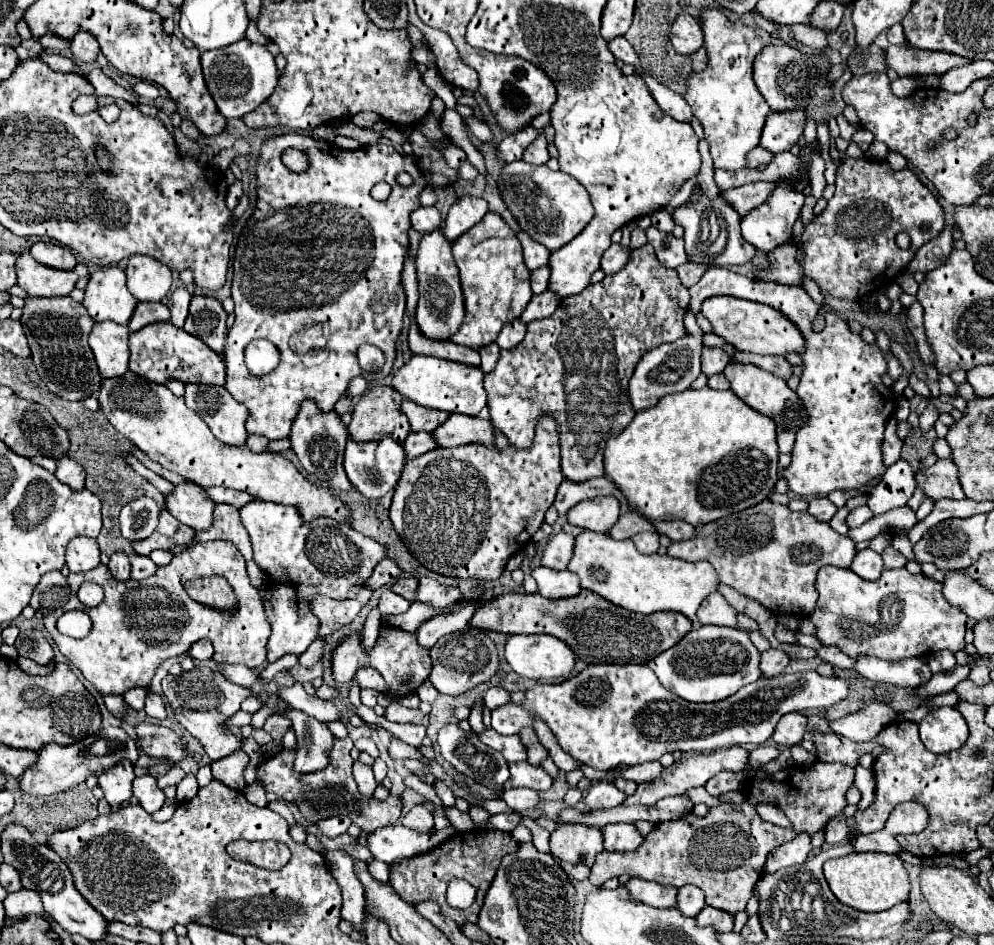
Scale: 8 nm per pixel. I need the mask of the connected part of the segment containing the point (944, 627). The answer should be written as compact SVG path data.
M822 566L818 570L816 590L820 592L820 598L814 614L810 614L810 620L818 628L816 636L826 646L838 646L850 658L854 658L854 654L870 654L882 660L902 660L910 656L930 656L938 650L950 650L956 654L966 648L966 614L962 614L958 606L948 604L948 600L942 594L940 582L926 578L924 574L910 574L906 568L884 568L882 576L870 582L850 570Z

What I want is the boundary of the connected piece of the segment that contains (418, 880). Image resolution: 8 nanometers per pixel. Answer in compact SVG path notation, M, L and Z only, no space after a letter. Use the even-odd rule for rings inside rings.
M480 830L478 834L476 832L460 832L454 838L442 842L442 846L436 846L434 850L430 850L428 854L400 858L400 860L392 862L388 884L398 892L398 896L404 902L408 902L412 906L416 906L424 900L434 900L440 904L440 912L446 918L454 920L458 926L462 926L466 922L477 923L484 896L496 876L496 870L498 870L502 858L510 852L516 852L518 846L520 844L508 832L484 832L484 830ZM452 878L464 878L466 882L470 882L476 888L476 900L470 908L458 910L446 902L446 886Z

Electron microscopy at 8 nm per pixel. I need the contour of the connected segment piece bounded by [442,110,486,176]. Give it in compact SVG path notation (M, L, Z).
M446 110L444 116L442 116L442 130L448 134L448 138L452 138L452 142L456 146L460 146L466 156L468 156L468 162L472 162L480 174L486 176L486 166L484 166L484 158L480 152L476 152L476 148L472 146L468 134L466 134L466 128L462 126L462 116L456 112L456 110Z

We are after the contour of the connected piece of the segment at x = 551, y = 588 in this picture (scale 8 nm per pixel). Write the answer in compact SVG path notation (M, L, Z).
M538 566L532 570L532 578L538 582L538 592L544 598L572 598L580 594L580 578L568 570L552 570Z

